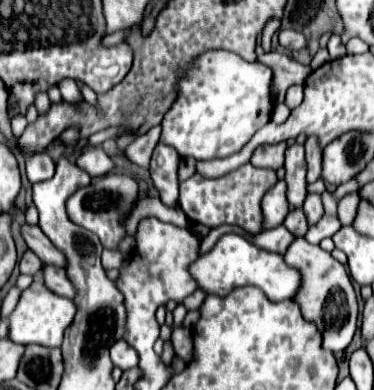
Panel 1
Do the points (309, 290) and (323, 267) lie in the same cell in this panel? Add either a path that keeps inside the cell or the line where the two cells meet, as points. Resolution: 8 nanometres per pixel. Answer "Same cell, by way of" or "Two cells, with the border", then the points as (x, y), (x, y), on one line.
Same cell, by way of (313, 282)

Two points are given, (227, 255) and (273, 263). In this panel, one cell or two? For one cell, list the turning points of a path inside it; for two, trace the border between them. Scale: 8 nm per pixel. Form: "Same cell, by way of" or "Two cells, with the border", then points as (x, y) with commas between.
Same cell, by way of (270, 267)

